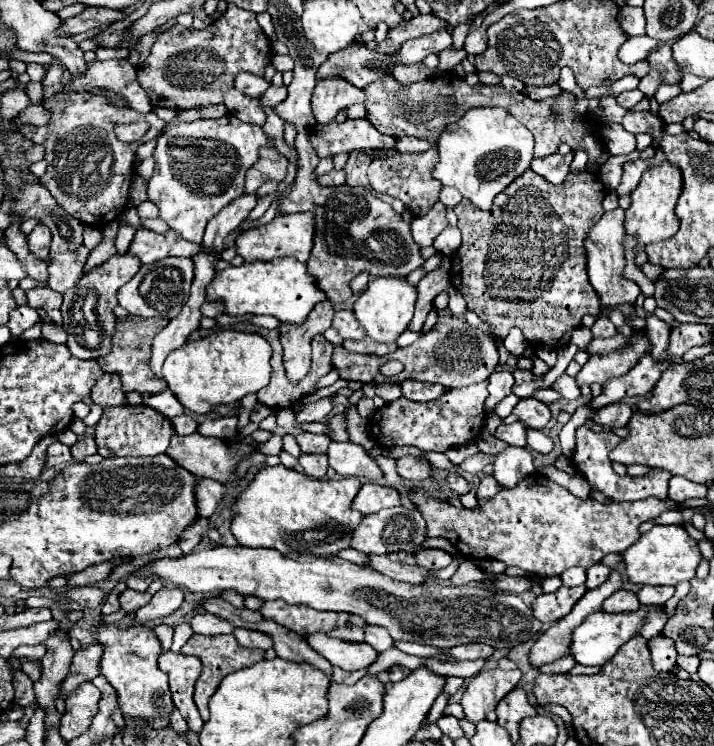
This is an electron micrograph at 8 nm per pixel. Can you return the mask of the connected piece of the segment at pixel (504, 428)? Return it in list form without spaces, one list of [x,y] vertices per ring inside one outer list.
[[[510,423],[510,425],[500,425],[494,433],[498,439],[502,439],[508,445],[516,447],[526,447],[526,427],[522,423]]]

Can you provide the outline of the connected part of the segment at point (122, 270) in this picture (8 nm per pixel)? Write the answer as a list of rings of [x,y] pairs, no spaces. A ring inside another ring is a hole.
[[[114,255],[106,263],[94,267],[88,275],[84,275],[76,287],[64,293],[62,303],[62,317],[64,317],[64,331],[68,333],[68,349],[78,359],[98,359],[110,353],[112,347],[112,333],[116,331],[116,315],[114,307],[118,305],[116,293],[122,285],[126,285],[136,271],[140,269],[140,261],[132,255]]]

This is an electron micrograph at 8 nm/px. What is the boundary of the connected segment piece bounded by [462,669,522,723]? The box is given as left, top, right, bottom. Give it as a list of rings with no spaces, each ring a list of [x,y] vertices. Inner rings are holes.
[[[492,669],[492,671],[480,671],[478,675],[474,675],[462,695],[462,707],[464,707],[466,719],[470,719],[472,723],[486,719],[486,713],[494,711],[500,699],[512,687],[516,687],[520,679],[522,679],[522,673],[518,669],[516,671]]]

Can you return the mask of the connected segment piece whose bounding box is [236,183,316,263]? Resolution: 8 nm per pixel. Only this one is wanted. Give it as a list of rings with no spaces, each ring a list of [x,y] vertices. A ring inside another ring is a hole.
[[[293,183],[290,184],[282,195],[275,199],[266,213],[256,221],[253,221],[251,228],[246,233],[242,233],[236,239],[236,251],[238,255],[244,257],[244,261],[272,261],[276,257],[296,257],[298,261],[306,263],[312,251],[312,235],[314,235],[314,217],[312,213],[292,213],[292,215],[278,215],[277,208],[288,193],[290,193]]]

